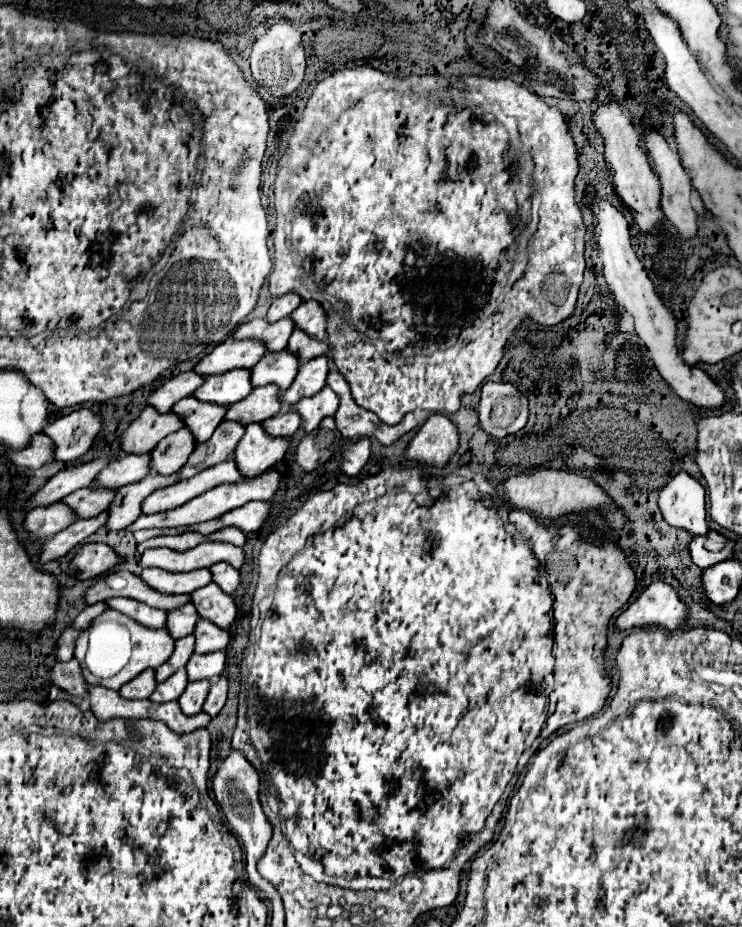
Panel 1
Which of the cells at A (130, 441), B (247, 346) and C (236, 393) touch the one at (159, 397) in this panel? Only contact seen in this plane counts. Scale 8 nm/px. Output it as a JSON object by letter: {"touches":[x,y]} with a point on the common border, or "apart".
{"A":{"touches":[156,410]},"B":{"touches":[198,374]},"C":{"touches":[198,386]}}

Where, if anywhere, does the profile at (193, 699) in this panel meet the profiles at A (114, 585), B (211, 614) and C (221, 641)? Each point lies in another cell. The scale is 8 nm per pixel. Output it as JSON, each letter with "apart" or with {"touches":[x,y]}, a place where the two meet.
{"A":"apart","B":"apart","C":"apart"}

